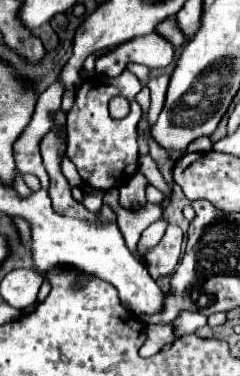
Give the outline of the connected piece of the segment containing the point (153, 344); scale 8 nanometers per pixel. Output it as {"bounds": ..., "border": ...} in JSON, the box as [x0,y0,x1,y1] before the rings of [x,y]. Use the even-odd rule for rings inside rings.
{"bounds":[140,324,174,356],"border":[[[148,324],[146,330],[146,344],[140,348],[140,356],[154,356],[158,354],[166,344],[174,342],[174,332],[172,328],[166,324]]]}

